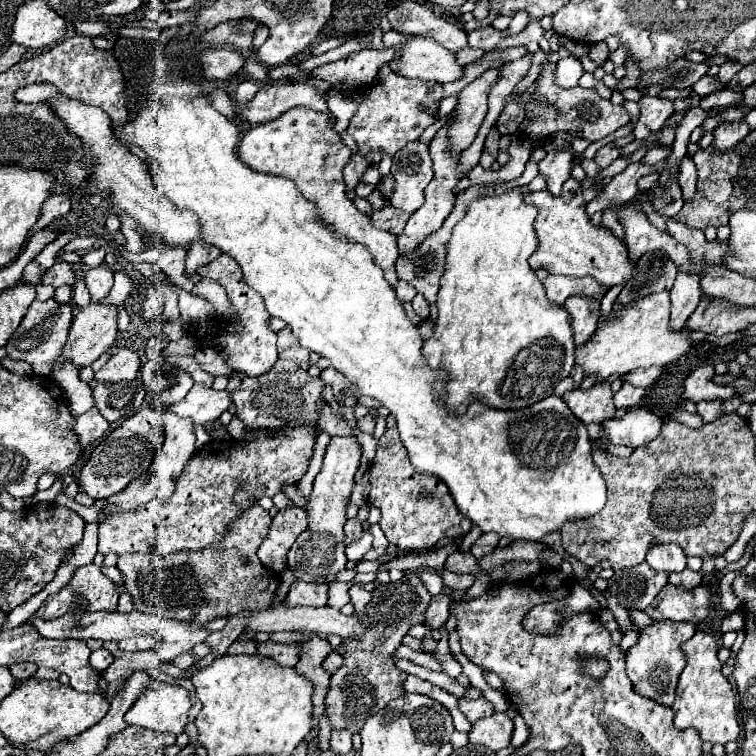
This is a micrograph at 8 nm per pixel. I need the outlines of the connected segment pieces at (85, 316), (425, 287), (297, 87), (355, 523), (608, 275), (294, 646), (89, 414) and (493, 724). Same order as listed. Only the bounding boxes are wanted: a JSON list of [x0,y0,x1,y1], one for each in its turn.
[[56,303,118,367],[396,184,492,303],[242,83,326,125],[346,517,362,543],[524,179,636,287],[258,643,300,667],[74,407,110,447],[468,713,514,751]]

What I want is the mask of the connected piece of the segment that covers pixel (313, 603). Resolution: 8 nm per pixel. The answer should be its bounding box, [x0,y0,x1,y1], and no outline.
[284,581,328,607]

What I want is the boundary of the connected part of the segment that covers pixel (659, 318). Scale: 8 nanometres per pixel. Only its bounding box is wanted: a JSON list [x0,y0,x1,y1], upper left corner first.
[576,291,692,381]

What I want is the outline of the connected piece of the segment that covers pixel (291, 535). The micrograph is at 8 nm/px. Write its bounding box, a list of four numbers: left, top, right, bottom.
[258,505,308,573]

